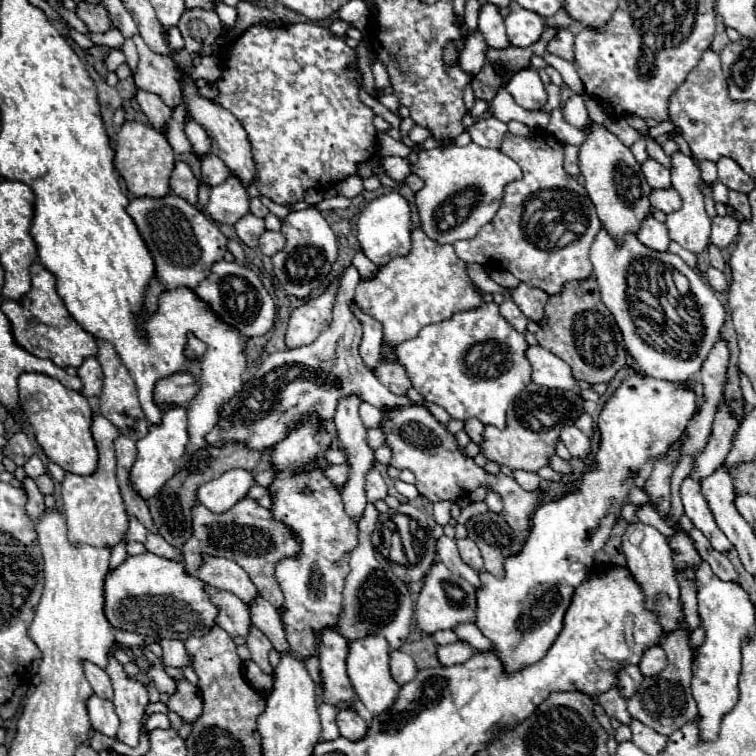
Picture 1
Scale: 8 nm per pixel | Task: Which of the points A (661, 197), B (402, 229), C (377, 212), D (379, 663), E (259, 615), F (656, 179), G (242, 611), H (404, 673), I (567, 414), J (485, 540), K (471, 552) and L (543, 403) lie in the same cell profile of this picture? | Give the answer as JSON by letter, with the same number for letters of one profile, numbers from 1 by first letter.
{"A":1,"B":2,"C":2,"D":3,"E":4,"F":5,"G":6,"H":7,"I":8,"J":9,"K":10,"L":8}

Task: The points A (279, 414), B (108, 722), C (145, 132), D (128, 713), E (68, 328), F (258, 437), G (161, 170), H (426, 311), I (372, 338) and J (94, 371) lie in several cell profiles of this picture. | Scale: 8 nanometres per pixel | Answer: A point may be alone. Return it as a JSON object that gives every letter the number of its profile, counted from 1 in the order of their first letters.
{"A":1,"B":2,"C":3,"D":4,"E":5,"F":1,"G":3,"H":6,"I":7,"J":8}

